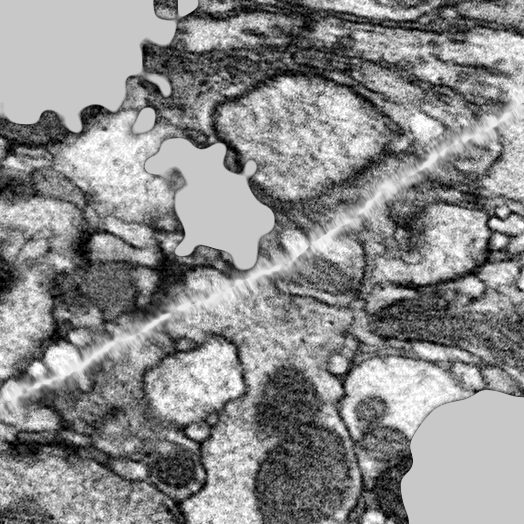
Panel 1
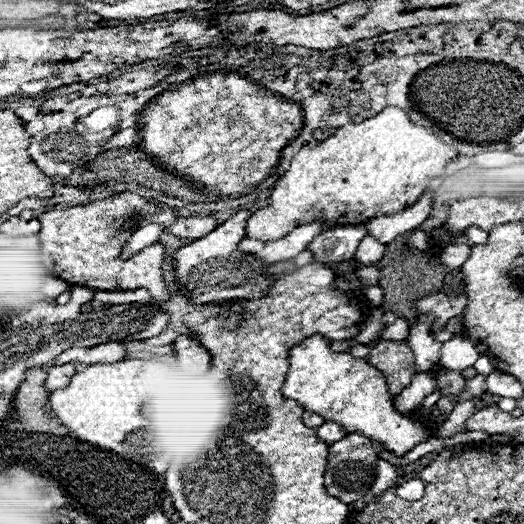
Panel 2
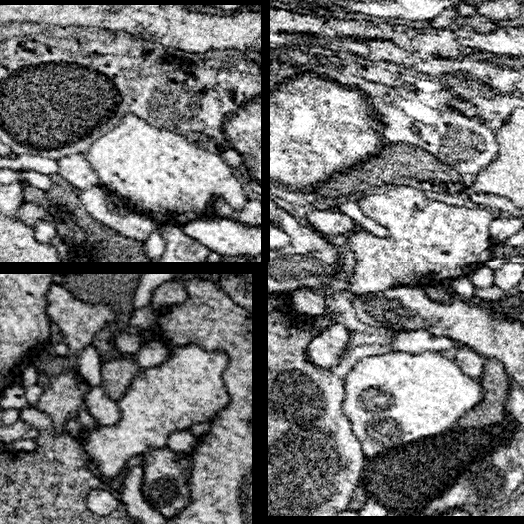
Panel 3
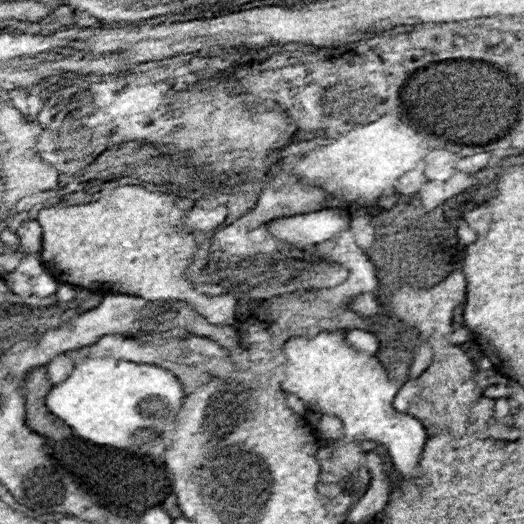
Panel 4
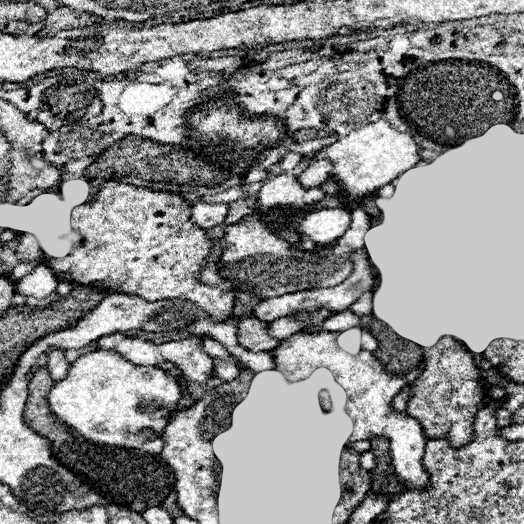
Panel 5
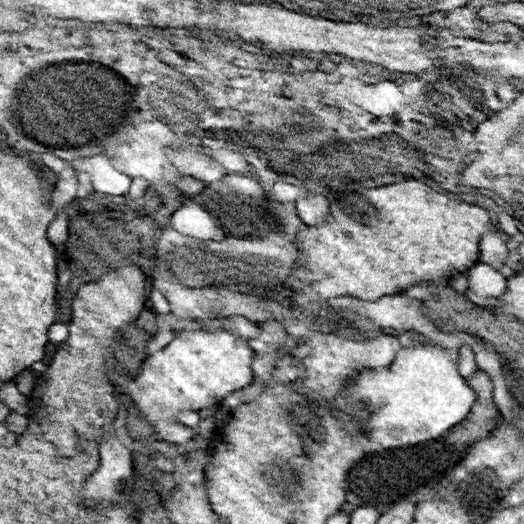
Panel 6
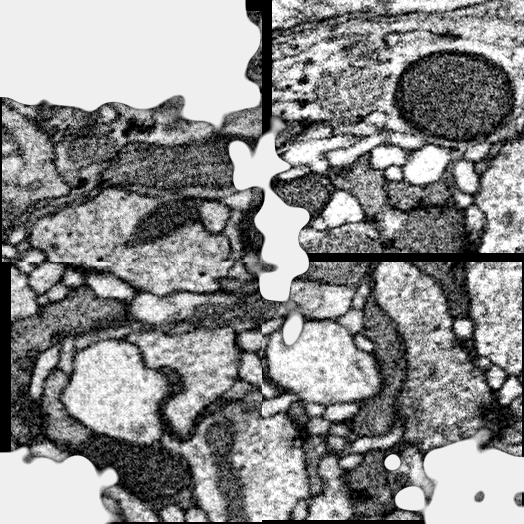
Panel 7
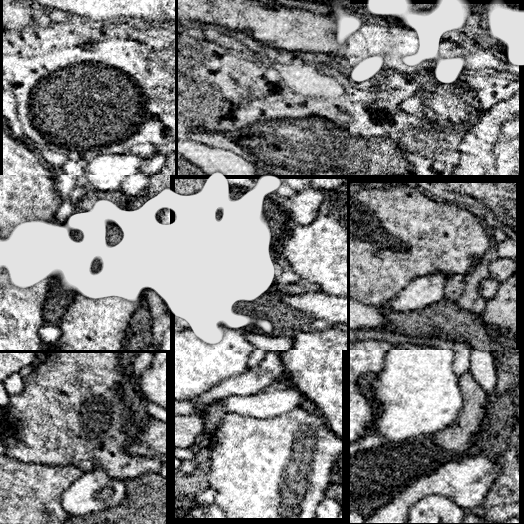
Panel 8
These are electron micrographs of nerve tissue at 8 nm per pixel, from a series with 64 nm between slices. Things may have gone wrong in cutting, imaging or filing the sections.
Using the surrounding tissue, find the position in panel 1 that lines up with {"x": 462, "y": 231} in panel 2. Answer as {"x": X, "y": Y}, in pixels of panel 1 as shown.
{"x": 57, "y": 234}

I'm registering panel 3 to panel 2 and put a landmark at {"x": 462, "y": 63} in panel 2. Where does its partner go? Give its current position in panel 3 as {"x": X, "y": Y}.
{"x": 60, "y": 67}

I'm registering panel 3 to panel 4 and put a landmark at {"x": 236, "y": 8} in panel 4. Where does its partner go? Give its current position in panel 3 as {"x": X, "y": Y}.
{"x": 294, "y": 8}

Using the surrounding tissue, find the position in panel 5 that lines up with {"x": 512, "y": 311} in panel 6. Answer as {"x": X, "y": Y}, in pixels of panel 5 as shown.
{"x": 11, "y": 311}

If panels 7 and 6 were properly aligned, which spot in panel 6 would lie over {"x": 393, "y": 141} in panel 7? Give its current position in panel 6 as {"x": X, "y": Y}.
{"x": 139, "y": 151}

